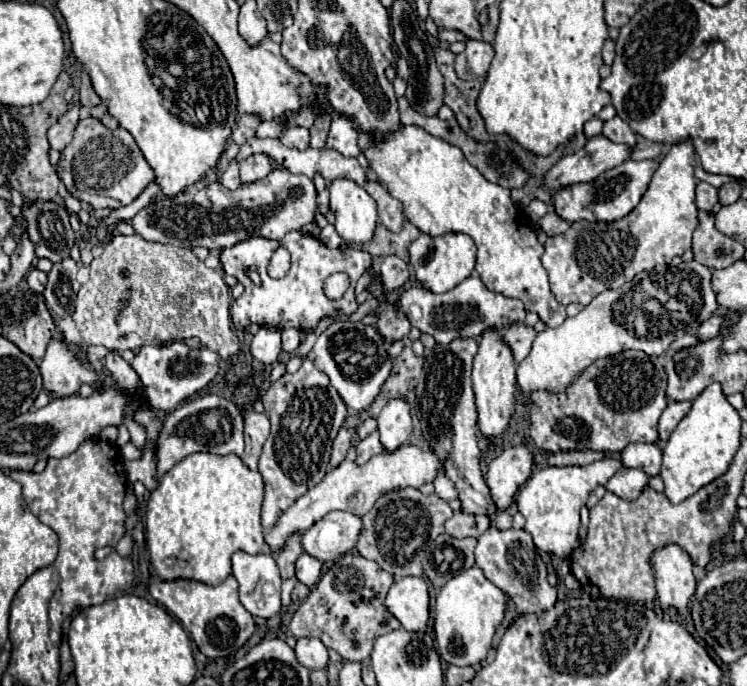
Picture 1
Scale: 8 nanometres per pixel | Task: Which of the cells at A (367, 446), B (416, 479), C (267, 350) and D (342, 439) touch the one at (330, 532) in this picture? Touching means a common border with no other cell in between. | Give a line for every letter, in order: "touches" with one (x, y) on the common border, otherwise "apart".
A: apart
B: touches (328, 513)
C: apart
D: apart

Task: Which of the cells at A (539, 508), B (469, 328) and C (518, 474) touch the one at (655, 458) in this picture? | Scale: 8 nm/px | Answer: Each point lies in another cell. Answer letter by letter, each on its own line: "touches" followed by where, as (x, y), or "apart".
A: touches (620, 460)
B: apart
C: apart

